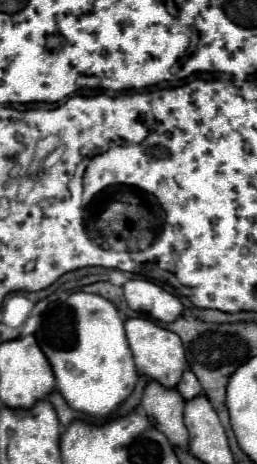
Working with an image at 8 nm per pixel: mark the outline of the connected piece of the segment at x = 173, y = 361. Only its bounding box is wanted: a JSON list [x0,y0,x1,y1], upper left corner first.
[125,317,185,387]

